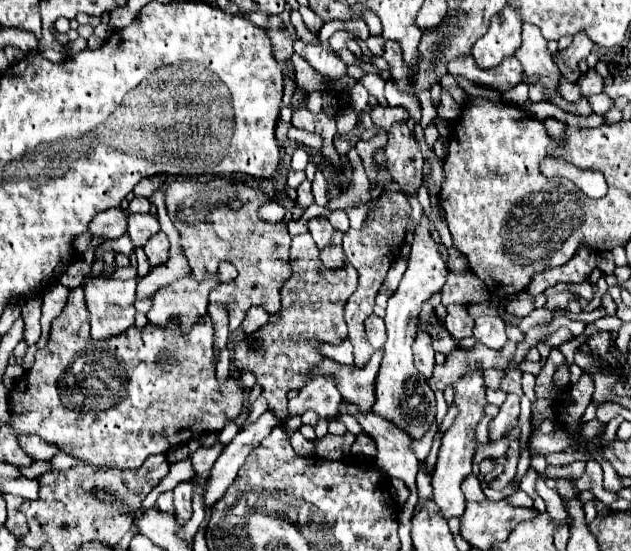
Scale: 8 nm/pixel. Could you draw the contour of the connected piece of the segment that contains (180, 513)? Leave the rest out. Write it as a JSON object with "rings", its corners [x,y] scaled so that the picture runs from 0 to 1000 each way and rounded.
{"rings":[[[300,871],[300,875],[290,875],[284,878],[274,897],[277,897],[277,936],[281,936],[281,951],[290,955],[306,926],[303,926],[303,900],[306,900],[306,882],[309,882],[309,871]]]}

